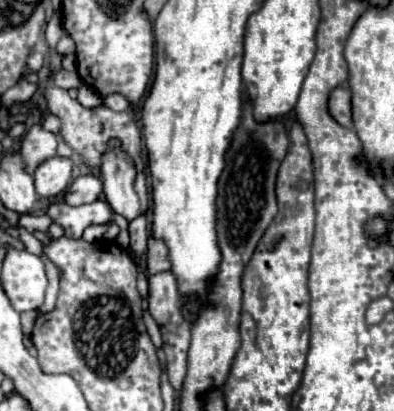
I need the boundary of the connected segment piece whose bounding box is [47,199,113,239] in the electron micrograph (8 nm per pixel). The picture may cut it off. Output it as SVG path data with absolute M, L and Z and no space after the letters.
M65 201L53 203L47 209L47 215L53 219L53 223L61 225L65 231L65 237L69 239L81 239L81 233L89 225L107 225L113 219L113 211L107 201L95 201L89 205L67 205Z

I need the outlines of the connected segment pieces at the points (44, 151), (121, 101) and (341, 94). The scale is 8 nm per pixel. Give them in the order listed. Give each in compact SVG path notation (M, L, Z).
M39 121L37 125L31 127L31 131L21 141L19 153L23 155L23 159L27 163L27 171L33 173L39 163L55 157L55 149L57 149L55 135L49 133L49 131L45 131L41 127L41 121Z
M107 95L103 97L103 105L107 105L113 111L129 111L129 101L123 95Z
M335 87L329 95L329 113L331 117L347 127L347 129L353 129L353 123L351 123L351 93L349 89L345 87Z

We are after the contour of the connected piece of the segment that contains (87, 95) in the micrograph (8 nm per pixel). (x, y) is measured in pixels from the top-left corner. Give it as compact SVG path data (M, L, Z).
M81 85L81 87L79 87L77 101L79 101L83 107L97 107L97 105L101 105L101 95L99 95L93 87Z

